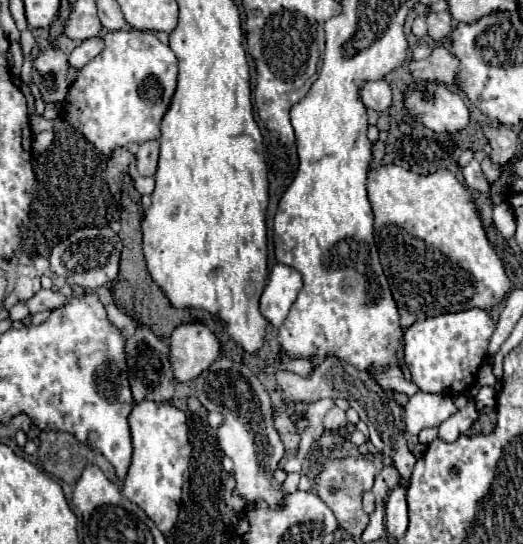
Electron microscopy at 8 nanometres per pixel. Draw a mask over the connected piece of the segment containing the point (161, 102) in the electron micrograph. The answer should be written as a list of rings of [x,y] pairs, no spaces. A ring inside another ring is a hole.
[[[124,28],[104,34],[104,50],[88,62],[70,84],[62,116],[104,158],[126,144],[142,144],[160,136],[160,120],[176,90],[176,56],[154,32]]]

